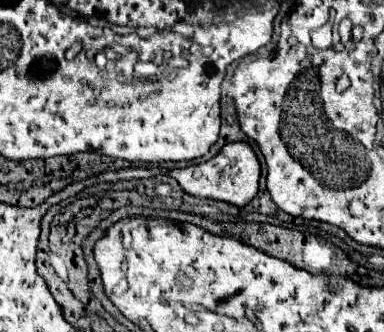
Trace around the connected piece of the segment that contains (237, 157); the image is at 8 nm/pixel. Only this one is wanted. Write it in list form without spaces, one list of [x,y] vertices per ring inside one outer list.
[[[232,142],[226,144],[214,158],[204,164],[188,166],[182,170],[168,170],[168,174],[182,186],[182,190],[196,198],[220,200],[234,206],[246,206],[258,192],[258,178],[260,178],[260,162],[254,150],[246,142]]]

